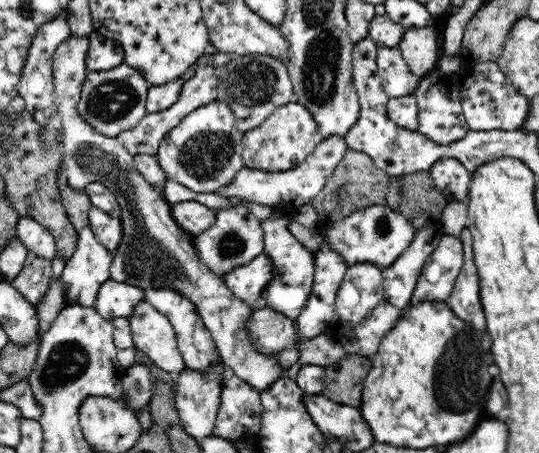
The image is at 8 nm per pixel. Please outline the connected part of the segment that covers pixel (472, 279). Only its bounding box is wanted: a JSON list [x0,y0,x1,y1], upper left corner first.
[446,228,486,330]

